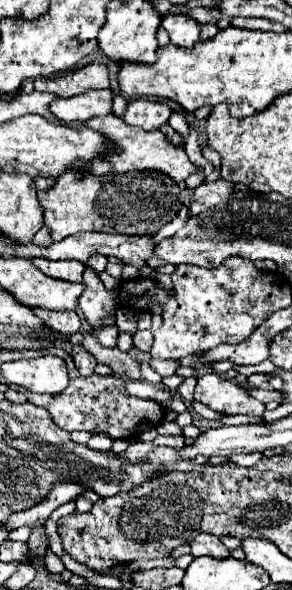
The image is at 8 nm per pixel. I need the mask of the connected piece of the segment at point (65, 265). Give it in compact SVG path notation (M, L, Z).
M33 258L31 260L43 274L67 282L81 282L81 274L85 270L85 264L79 260L45 260L45 258Z

